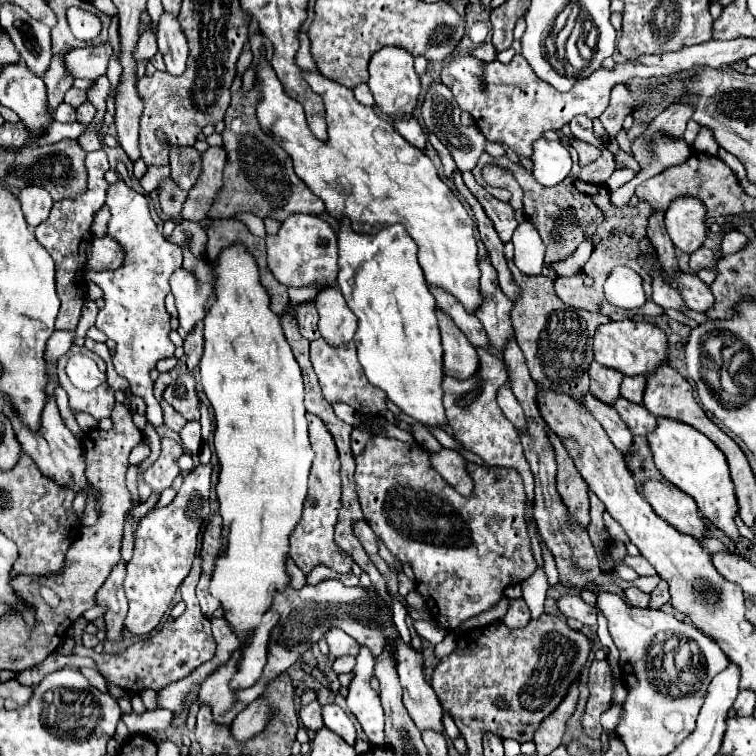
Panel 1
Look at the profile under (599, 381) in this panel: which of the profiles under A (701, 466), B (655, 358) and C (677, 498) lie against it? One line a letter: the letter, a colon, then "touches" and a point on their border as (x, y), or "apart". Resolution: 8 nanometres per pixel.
A: apart
B: touches (609, 366)
C: apart

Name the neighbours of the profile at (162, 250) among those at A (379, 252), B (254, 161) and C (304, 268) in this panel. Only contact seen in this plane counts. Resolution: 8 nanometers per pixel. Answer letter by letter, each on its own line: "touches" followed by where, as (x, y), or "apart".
A: apart
B: apart
C: apart

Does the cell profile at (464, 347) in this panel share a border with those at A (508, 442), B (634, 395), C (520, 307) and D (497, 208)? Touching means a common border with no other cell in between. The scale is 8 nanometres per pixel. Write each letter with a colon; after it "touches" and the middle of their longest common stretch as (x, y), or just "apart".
A: touches (473, 374)
B: apart
C: apart
D: apart

